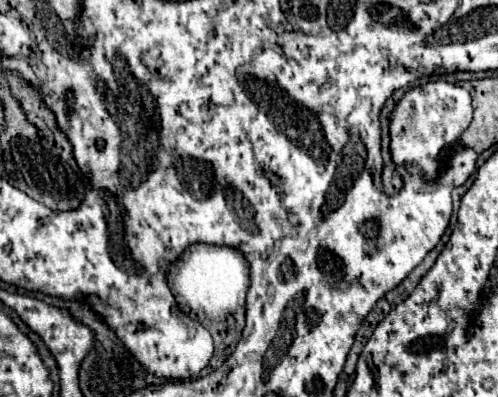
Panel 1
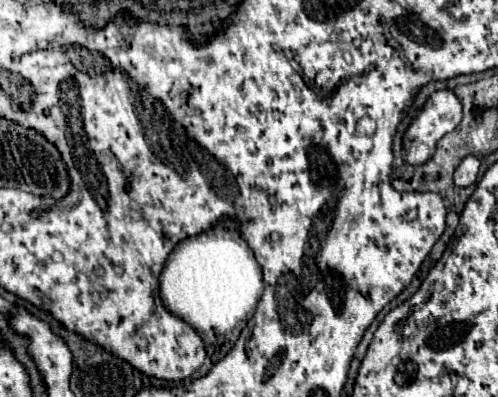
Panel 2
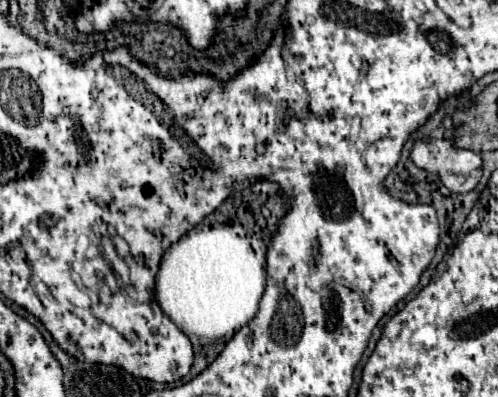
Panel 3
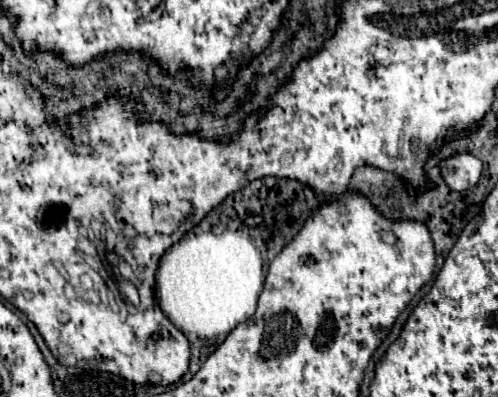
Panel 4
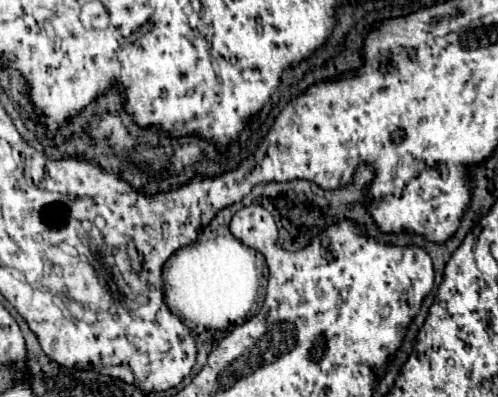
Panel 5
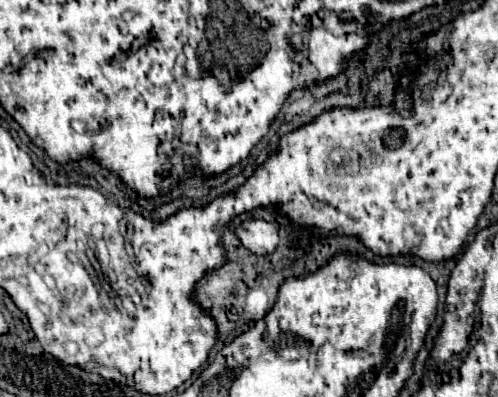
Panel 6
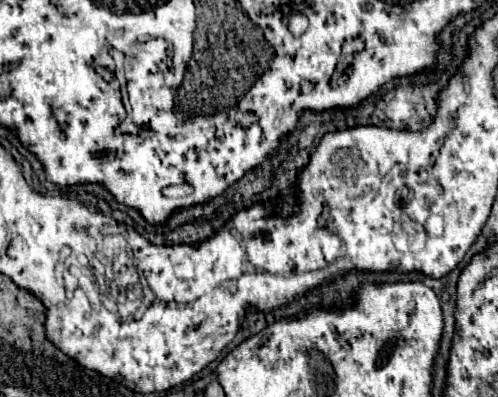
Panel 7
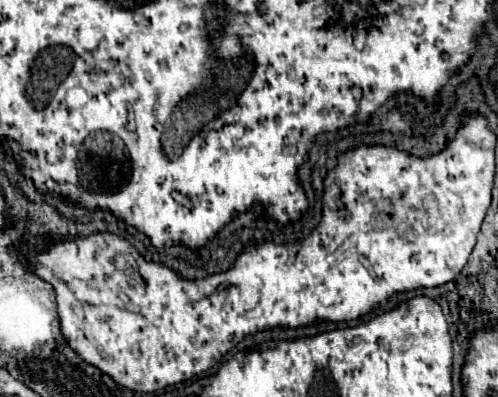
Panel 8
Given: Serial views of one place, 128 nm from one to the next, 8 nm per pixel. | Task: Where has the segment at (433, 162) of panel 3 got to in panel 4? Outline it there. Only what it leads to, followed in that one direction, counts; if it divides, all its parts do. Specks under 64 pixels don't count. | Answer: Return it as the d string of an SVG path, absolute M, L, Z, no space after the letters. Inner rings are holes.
M468 152L456 154L442 162L444 180L456 192L474 188L480 178L480 172L482 172L482 162Z

